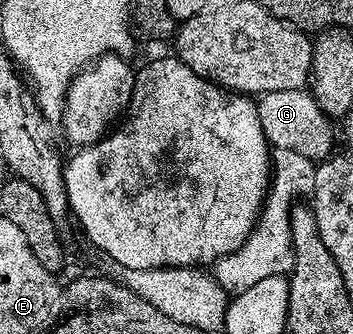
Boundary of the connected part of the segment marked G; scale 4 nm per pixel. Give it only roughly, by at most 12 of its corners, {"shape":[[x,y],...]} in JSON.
{"shape":[[309,89],[256,98],[274,150],[335,153],[336,126]]}

